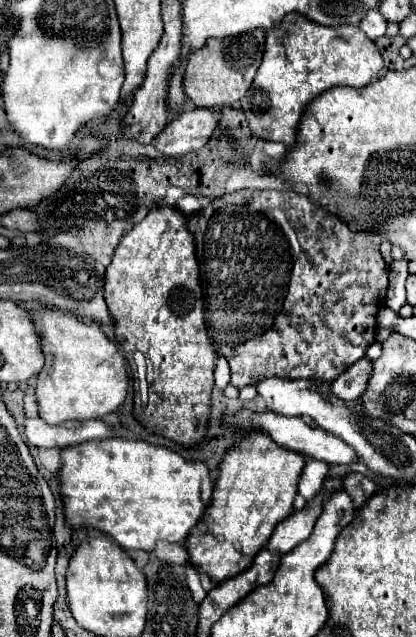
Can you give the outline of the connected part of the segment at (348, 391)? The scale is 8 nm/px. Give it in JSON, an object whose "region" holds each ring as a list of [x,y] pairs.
{"region":[[[362,357],[360,361],[356,361],[356,365],[348,367],[348,371],[344,371],[332,383],[332,393],[344,401],[356,401],[364,391],[370,371],[372,371],[372,361],[368,357]]]}

